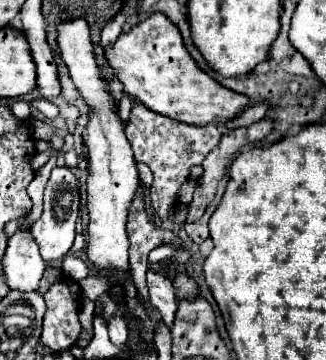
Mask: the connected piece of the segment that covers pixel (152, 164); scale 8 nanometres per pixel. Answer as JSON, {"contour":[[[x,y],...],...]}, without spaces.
{"contour":[[[134,103],[126,123],[126,137],[132,145],[134,159],[144,161],[154,173],[154,181],[150,185],[150,205],[154,215],[160,221],[168,221],[172,209],[178,205],[178,189],[190,177],[190,169],[194,165],[202,165],[204,157],[208,157],[208,153],[218,145],[222,133],[216,125],[196,127],[180,123],[158,115],[140,103]]]}

